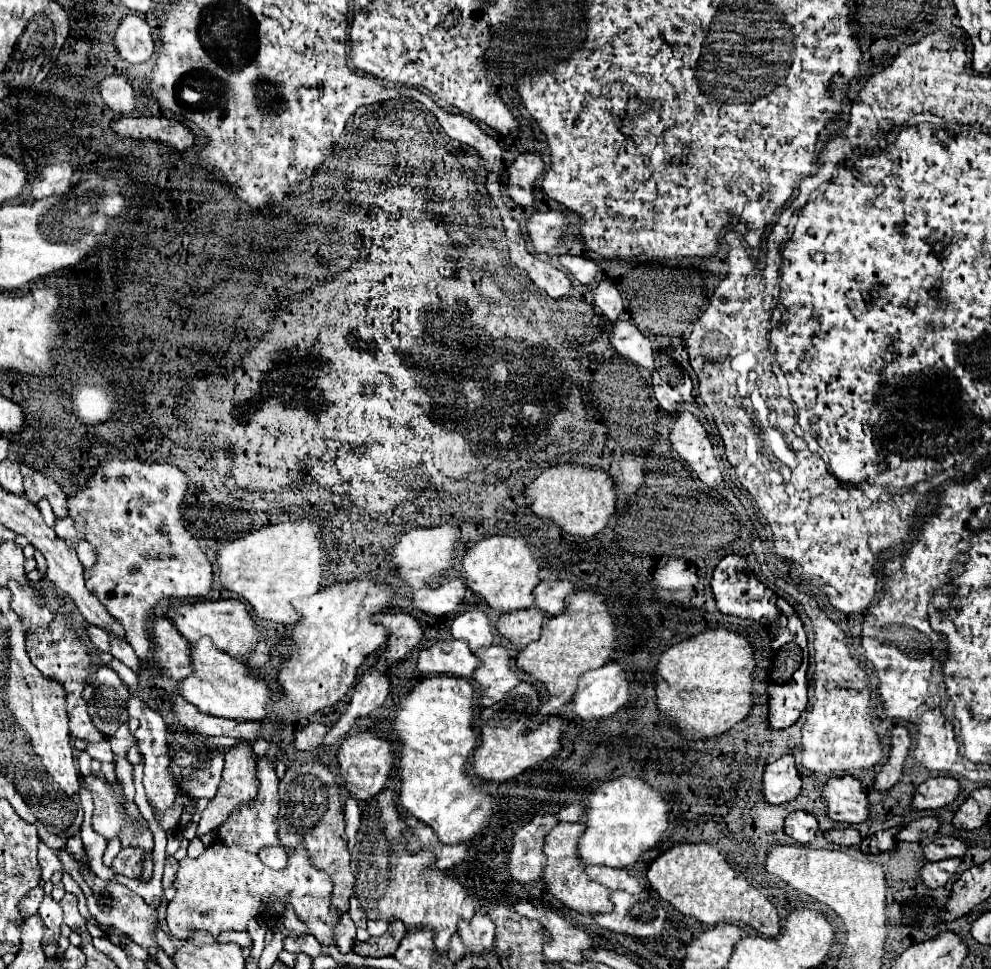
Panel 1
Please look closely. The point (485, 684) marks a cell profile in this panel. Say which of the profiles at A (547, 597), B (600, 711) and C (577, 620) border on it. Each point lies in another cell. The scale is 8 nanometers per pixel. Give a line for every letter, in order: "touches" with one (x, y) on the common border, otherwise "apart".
A: apart
B: apart
C: touches (516, 665)

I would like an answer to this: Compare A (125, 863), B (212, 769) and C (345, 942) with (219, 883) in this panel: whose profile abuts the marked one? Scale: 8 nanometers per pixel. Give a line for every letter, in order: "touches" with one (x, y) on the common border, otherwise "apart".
A: apart
B: apart
C: touches (334, 931)

